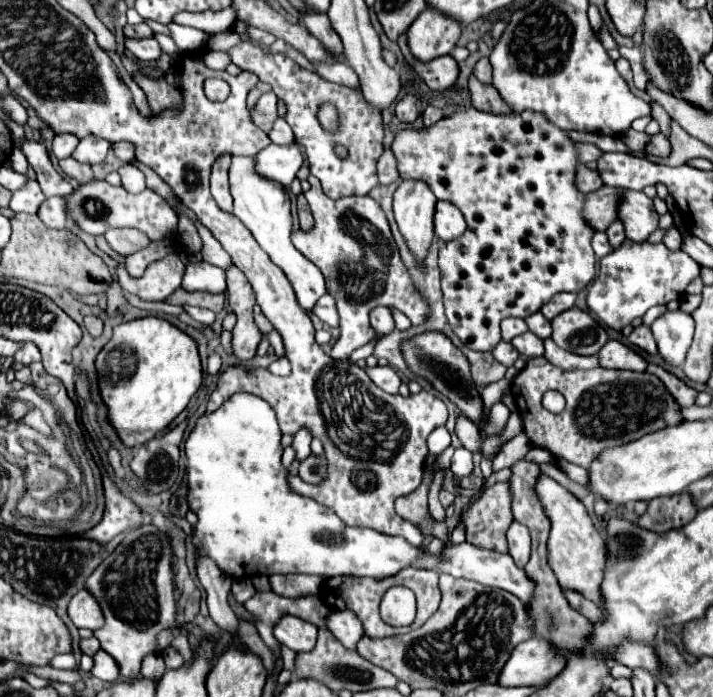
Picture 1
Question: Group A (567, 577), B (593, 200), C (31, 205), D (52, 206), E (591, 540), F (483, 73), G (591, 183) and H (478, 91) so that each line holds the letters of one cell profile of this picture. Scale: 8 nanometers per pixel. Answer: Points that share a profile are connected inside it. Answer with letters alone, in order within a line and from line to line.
A E
B
C
D
F
G
H

